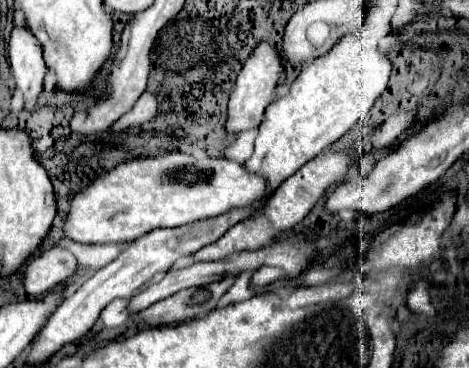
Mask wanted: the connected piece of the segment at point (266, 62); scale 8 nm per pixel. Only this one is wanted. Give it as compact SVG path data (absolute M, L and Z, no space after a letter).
M267 41L257 43L253 53L249 55L249 59L245 61L243 69L239 71L233 93L229 97L229 119L227 119L227 125L225 125L227 133L239 133L239 131L245 131L245 129L259 127L261 117L265 113L265 107L273 99L277 81L283 75L283 71L285 71L285 67L283 67L283 61L281 61L277 47L267 43Z

